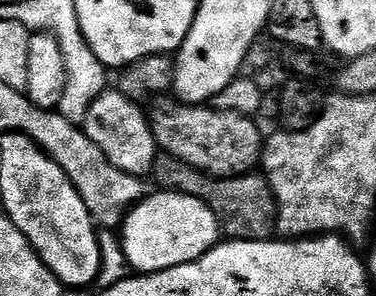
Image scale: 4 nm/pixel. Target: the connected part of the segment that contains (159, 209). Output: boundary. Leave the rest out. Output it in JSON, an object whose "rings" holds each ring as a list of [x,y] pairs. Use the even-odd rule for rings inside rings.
{"rings":[[[169,192],[151,193],[133,206],[120,227],[121,234],[122,250],[134,269],[131,271],[138,274],[155,274],[200,260],[220,241],[216,216],[203,202]]]}

